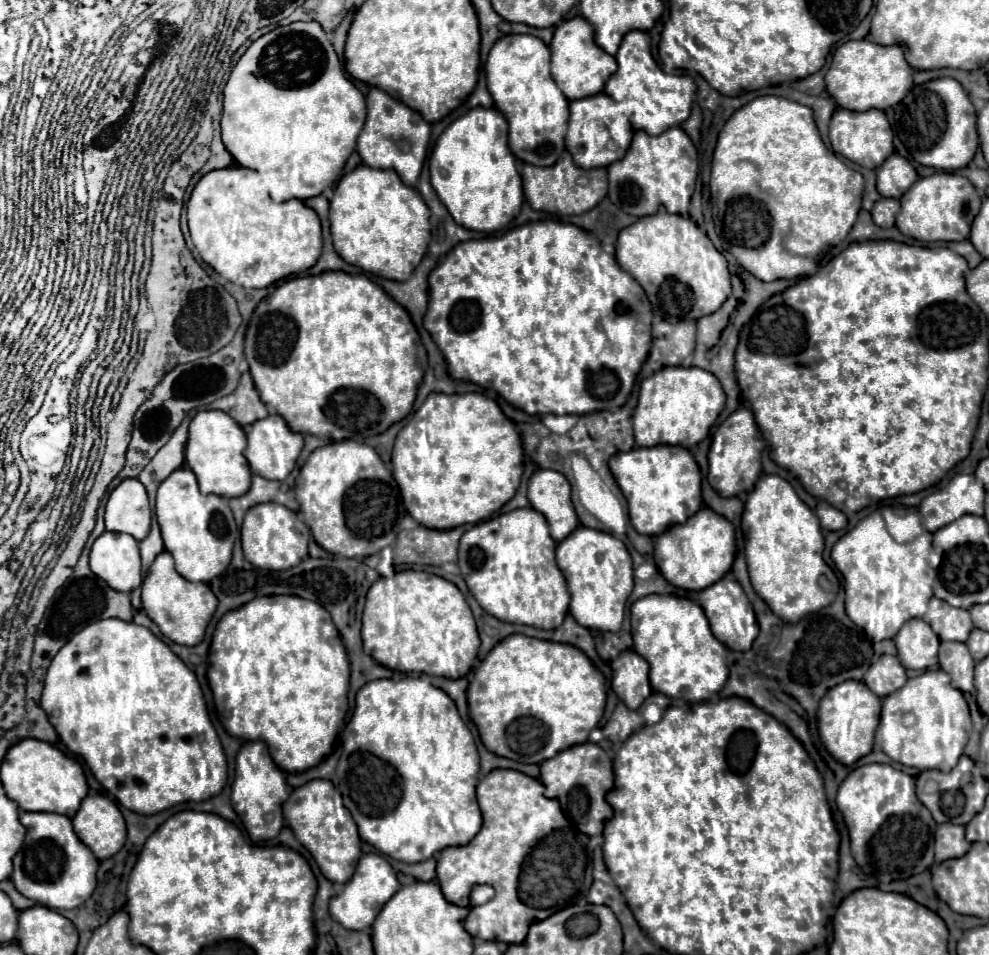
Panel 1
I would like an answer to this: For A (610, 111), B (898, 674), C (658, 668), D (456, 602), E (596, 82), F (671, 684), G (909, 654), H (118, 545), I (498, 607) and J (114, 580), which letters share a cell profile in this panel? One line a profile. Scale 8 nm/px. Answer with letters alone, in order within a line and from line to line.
A
B
C F
D
E
G
H J
I

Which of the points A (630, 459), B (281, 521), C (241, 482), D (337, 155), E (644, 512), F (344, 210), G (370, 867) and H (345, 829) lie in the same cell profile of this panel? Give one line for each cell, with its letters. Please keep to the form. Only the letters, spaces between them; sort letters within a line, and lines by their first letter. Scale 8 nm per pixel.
A E
B
C
D
F
G
H

